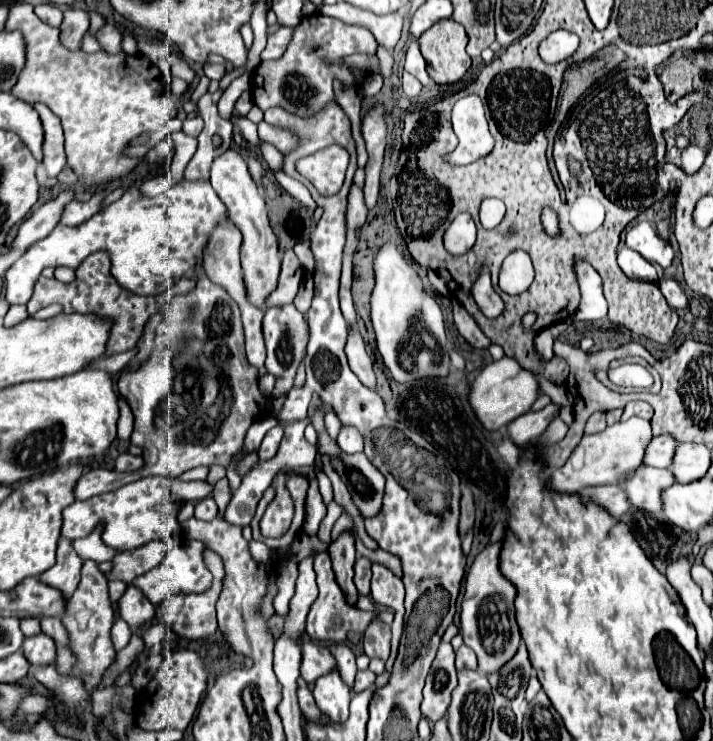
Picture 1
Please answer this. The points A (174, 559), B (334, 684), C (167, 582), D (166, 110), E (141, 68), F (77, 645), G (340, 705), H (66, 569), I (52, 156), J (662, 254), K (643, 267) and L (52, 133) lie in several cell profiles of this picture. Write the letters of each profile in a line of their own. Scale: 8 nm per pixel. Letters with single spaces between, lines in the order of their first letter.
A C
B G
D E
F
H
I L
J
K

